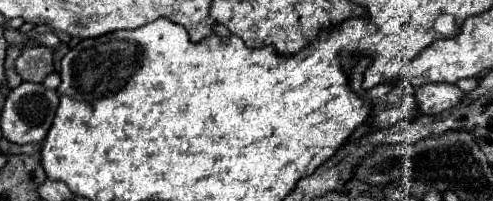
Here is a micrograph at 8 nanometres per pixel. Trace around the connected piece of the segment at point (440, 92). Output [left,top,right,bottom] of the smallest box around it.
[414,83,464,113]

